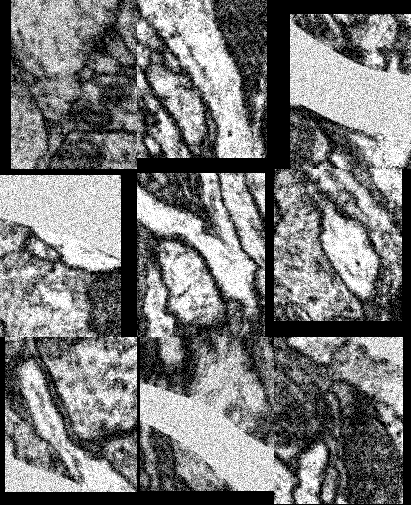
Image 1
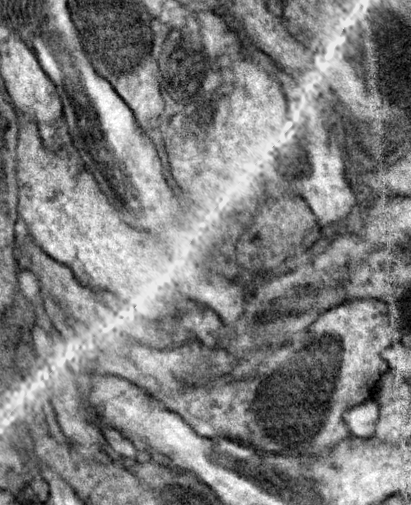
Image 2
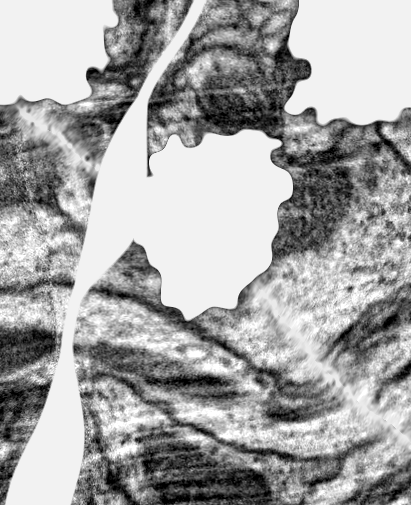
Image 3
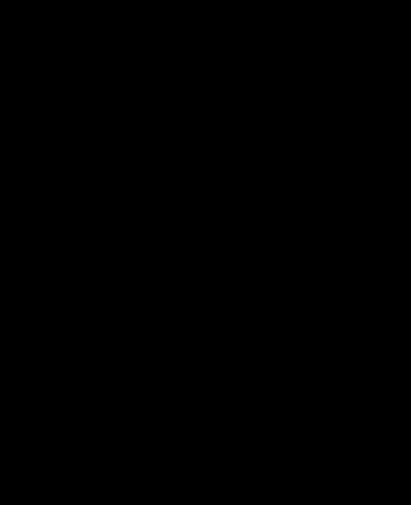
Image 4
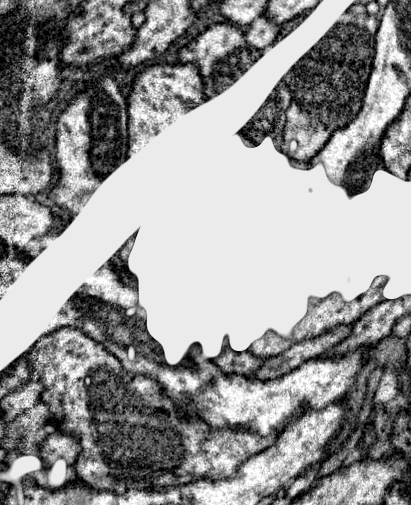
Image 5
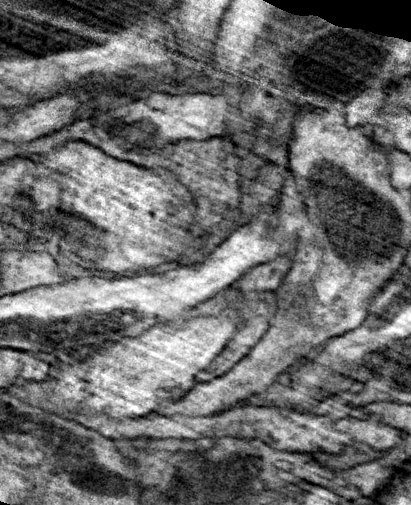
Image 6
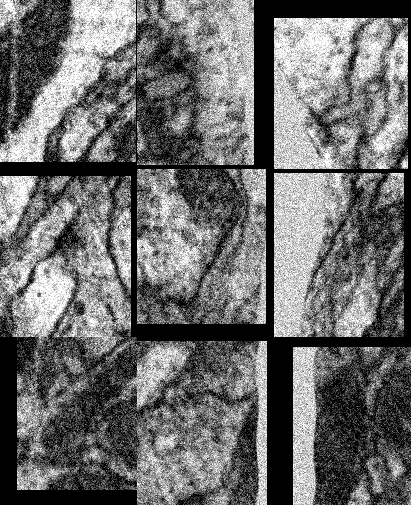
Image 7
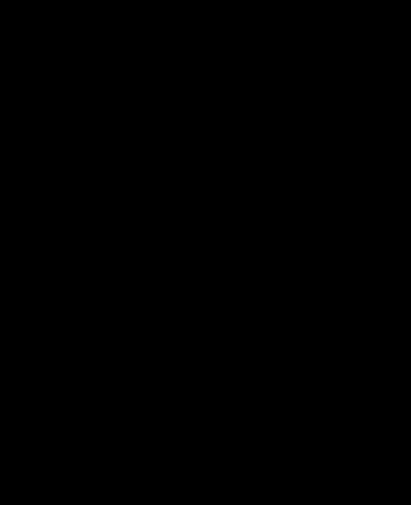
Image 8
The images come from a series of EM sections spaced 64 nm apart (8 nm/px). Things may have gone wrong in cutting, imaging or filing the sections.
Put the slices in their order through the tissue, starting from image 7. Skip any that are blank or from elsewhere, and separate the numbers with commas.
7, 1, 6, 2, 5, 3

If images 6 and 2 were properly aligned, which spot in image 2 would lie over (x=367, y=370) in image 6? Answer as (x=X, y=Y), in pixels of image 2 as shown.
(x=161, y=459)

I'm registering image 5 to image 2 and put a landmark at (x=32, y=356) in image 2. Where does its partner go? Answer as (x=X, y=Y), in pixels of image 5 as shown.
(x=398, y=396)

